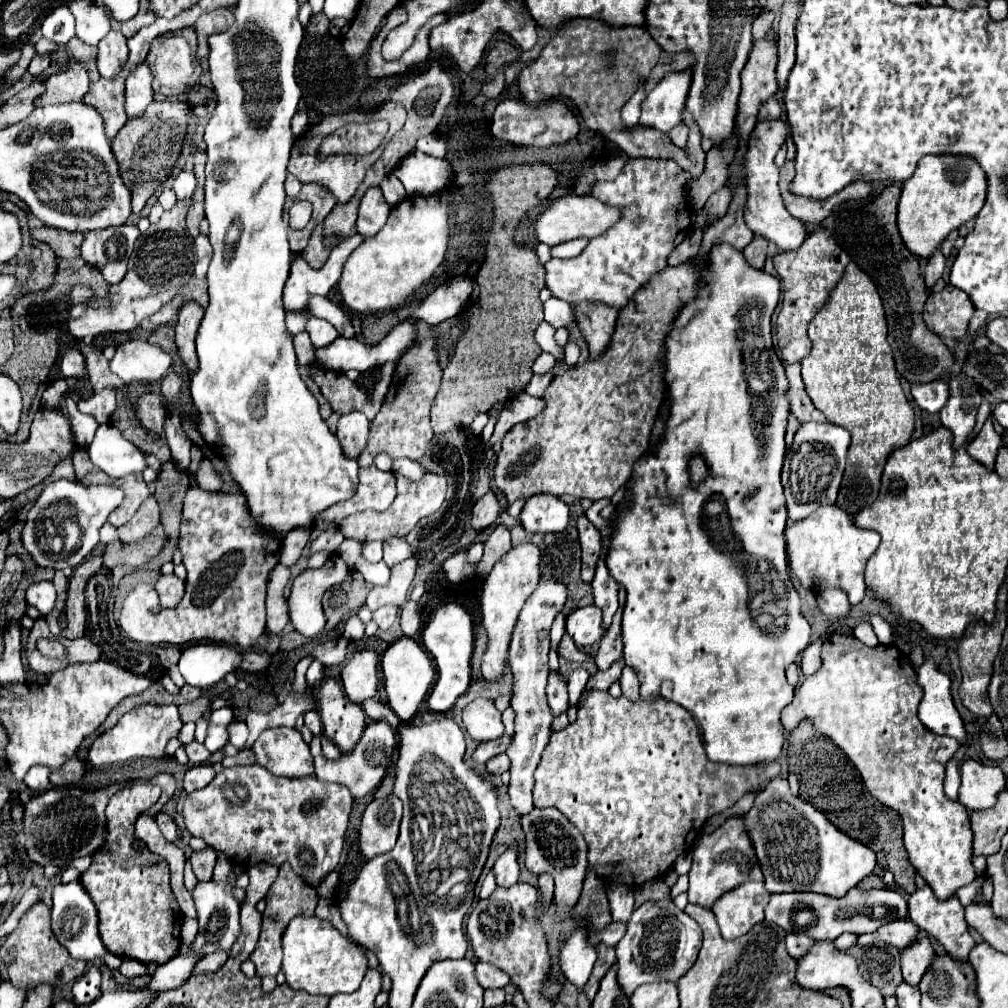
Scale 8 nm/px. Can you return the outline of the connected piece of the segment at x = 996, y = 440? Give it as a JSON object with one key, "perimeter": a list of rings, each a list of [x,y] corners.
{"perimeter":[[[988,418],[982,432],[978,434],[978,438],[968,446],[968,452],[972,458],[980,460],[986,468],[992,470],[998,448],[1000,448],[1000,436],[992,424],[992,418]]]}

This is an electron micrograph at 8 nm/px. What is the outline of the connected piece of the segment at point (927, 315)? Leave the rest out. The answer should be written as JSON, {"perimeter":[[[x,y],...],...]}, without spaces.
{"perimeter":[[[948,284],[942,292],[928,296],[924,308],[924,320],[938,336],[962,338],[968,330],[968,322],[974,314],[974,304],[968,294]]]}

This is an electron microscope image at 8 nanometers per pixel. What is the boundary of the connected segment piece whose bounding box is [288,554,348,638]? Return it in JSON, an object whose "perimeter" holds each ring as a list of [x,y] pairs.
{"perimeter":[[[332,554],[322,568],[304,570],[302,574],[298,574],[298,578],[292,584],[288,604],[290,604],[292,626],[302,636],[312,638],[324,628],[326,618],[320,604],[322,594],[330,586],[342,582],[346,574],[348,574],[348,566],[338,554]]]}

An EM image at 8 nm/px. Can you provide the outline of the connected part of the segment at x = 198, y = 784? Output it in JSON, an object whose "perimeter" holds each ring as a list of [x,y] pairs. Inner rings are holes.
{"perimeter":[[[198,764],[198,766],[190,766],[186,770],[186,776],[184,776],[184,792],[190,794],[198,788],[204,788],[212,782],[214,778],[214,768],[210,764]]]}

